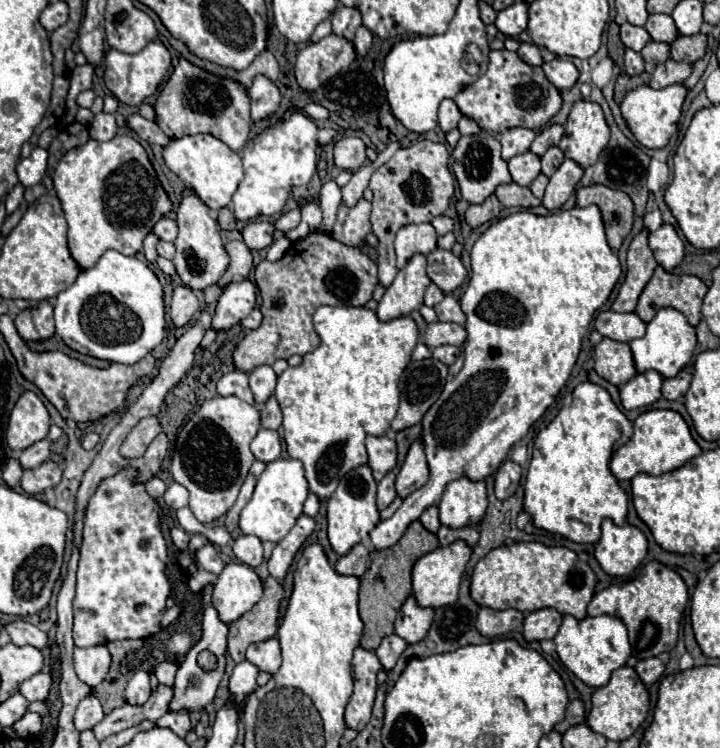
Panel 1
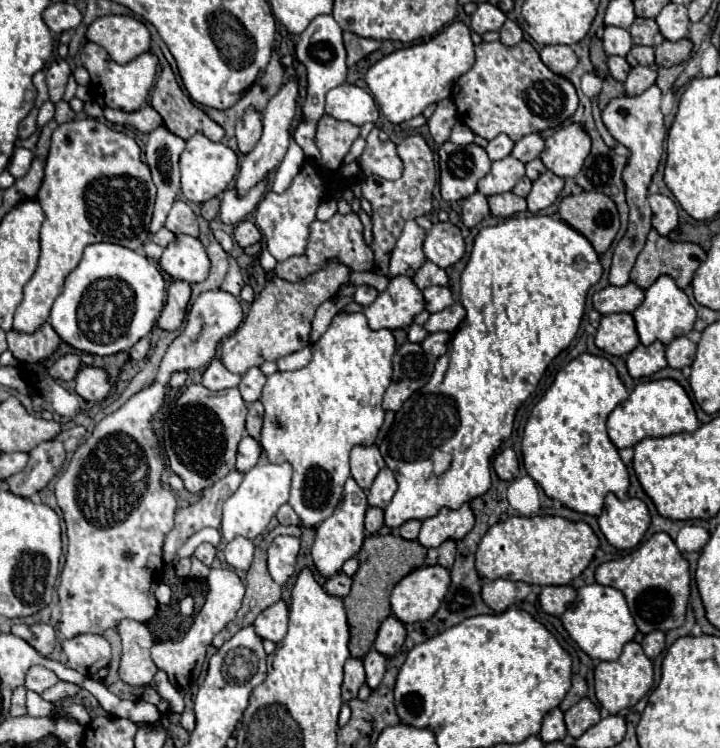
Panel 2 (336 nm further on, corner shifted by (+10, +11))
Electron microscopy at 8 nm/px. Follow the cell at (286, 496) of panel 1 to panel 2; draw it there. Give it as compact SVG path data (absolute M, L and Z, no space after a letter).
M289 463L255 465L249 473L245 473L239 489L223 505L223 523L221 523L223 539L231 541L237 535L255 539L257 535L261 535L267 529L269 521L275 517L277 509L283 503L287 503L289 487L291 487L291 465Z

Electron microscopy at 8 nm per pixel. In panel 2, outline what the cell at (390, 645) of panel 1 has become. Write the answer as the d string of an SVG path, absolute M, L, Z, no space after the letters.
M371 649L363 657L363 665L365 665L365 673L367 673L367 685L371 689L377 689L383 679L383 673L385 673L385 657L381 653L377 653L375 649Z

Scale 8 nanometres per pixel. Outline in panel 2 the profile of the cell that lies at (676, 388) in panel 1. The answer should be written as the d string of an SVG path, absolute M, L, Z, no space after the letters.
M687 337L673 339L667 345L667 361L669 361L669 367L683 369L683 367L691 365L693 363L693 357L695 357L695 351L697 351L697 345L691 343Z

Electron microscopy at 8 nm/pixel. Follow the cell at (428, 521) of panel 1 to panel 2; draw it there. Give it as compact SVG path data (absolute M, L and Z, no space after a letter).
M407 521L405 525L401 525L401 529L399 529L399 533L401 533L401 537L403 539L409 539L409 541L415 541L417 539L417 535L419 535L419 529L421 529L421 521Z

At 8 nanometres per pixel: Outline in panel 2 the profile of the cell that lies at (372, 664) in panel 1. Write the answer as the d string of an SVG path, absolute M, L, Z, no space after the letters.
M347 659L345 663L345 681L343 681L343 701L351 701L357 697L359 687L365 683L365 669L361 659Z

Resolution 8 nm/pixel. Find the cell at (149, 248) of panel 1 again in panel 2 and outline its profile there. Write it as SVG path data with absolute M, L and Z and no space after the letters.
M163 125L157 127L153 133L149 133L149 141L145 145L145 163L151 169L153 183L157 187L157 199L155 199L155 211L151 221L151 233L157 233L167 213L177 197L179 191L179 157L185 149L185 141Z

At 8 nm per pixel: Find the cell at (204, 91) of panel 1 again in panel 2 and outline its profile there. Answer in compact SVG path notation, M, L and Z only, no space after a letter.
M165 67L153 87L151 107L163 117L165 127L179 135L181 139L189 139L195 133L203 133L211 141L223 141L225 131L221 125L211 121L199 107L191 103L191 99L177 85L171 67Z

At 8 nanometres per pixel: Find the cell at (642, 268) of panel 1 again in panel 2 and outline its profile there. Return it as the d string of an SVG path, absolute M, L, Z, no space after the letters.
M651 85L645 93L641 93L637 97L627 97L627 95L617 97L603 109L601 115L603 115L603 123L605 123L607 131L621 145L625 145L629 149L629 161L623 169L625 195L627 195L627 205L629 205L629 229L613 251L613 265L609 271L611 285L625 285L629 281L629 273L635 265L635 259L645 245L647 233L651 229L651 209L649 209L649 201L647 201L647 187L661 161L663 139L665 139L663 113L661 113L661 89L657 85Z

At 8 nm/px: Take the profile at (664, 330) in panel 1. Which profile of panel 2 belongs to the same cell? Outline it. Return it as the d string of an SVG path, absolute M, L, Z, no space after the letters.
M661 275L649 289L645 289L645 301L633 311L633 317L643 345L651 345L653 341L661 341L663 345L669 345L673 339L687 335L693 329L697 313L685 291L679 289L669 275Z

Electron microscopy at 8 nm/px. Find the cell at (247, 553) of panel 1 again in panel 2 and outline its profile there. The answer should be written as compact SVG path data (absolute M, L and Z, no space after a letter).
M235 537L225 547L227 563L233 569L241 569L241 571L249 569L249 565L253 563L253 553L255 553L255 547L247 537Z

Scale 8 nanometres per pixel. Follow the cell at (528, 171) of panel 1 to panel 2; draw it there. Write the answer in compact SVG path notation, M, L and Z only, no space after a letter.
M509 155L505 159L493 161L491 171L477 183L477 191L485 197L507 193L517 185L517 181L523 175L525 175L525 165Z

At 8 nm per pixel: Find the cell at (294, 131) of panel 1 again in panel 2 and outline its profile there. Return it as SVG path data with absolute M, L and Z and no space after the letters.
M261 181L259 185L255 185L245 197L237 197L237 191L235 189L229 189L223 193L223 199L221 199L221 211L219 211L219 217L225 225L237 225L241 221L247 219L247 215L257 207L259 199L263 197L265 193L265 185L267 181Z

